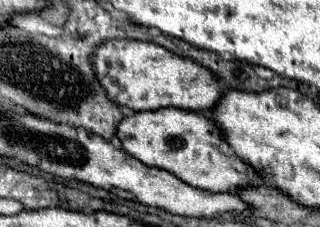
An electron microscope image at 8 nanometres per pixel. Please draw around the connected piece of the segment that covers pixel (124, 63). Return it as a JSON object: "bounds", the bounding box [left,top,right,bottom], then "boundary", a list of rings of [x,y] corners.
{"bounds":[90,39,220,113],"boundary":[[[108,39],[94,49],[90,63],[106,97],[122,109],[146,111],[162,107],[178,107],[208,113],[220,99],[220,89],[212,73],[188,57],[176,55],[156,43]]]}

